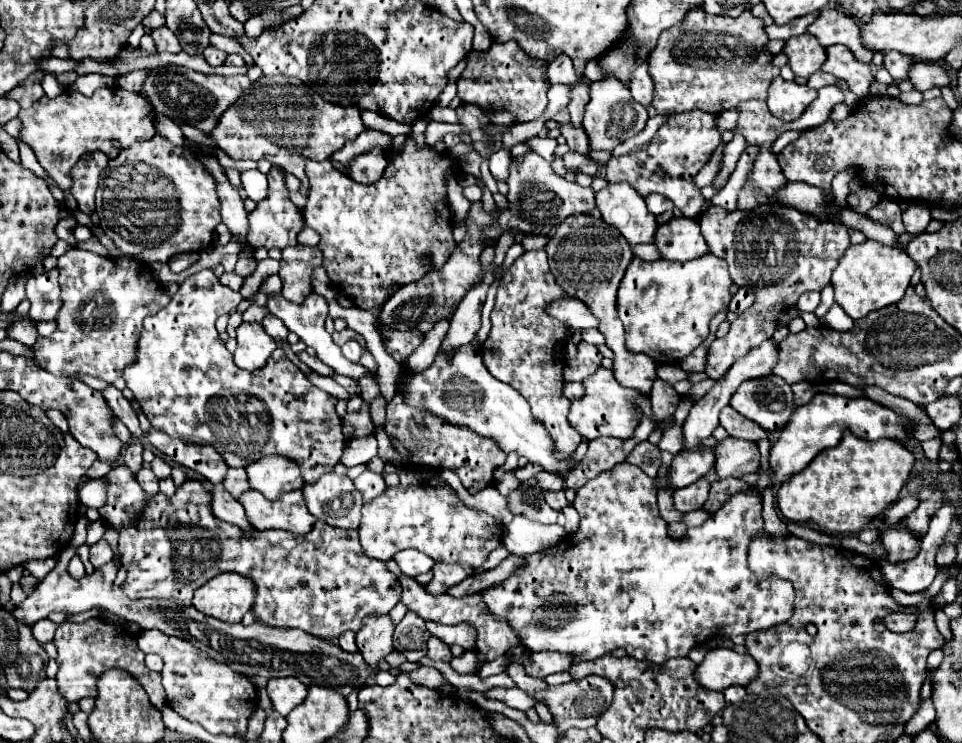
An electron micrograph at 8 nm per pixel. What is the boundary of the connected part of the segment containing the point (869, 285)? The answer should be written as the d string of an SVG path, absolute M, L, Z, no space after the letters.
M866 239L860 245L850 245L832 273L832 287L836 293L836 303L852 317L862 319L870 311L882 309L900 301L910 285L916 271L916 263L900 249L886 247L878 241Z

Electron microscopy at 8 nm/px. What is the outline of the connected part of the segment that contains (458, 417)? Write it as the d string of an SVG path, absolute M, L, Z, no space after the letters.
M472 345L460 347L452 359L446 359L438 353L436 361L422 373L408 375L406 383L402 379L396 387L404 389L404 403L416 409L424 409L436 417L446 419L450 425L466 427L478 433L480 437L492 439L506 455L516 453L518 457L526 457L530 463L542 465L548 473L568 473L578 467L578 463L568 457L568 461L556 461L556 453L552 453L552 437L540 421L532 417L532 409L528 409L528 401L516 393L510 385L496 381L482 363L480 353Z

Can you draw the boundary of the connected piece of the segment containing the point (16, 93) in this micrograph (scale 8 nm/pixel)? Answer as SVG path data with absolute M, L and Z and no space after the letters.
M40 73L28 77L20 87L12 89L12 93L6 93L6 97L12 97L14 101L18 101L22 109L28 109L34 101L38 101L44 95L42 85L40 85L40 79L42 79Z

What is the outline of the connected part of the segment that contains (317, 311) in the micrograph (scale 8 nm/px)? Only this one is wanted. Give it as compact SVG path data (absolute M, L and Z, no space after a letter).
M268 293L268 303L266 303L266 309L268 309L272 315L276 315L278 319L282 319L284 325L286 325L292 333L296 333L296 335L300 337L300 341L304 341L308 347L312 347L312 349L316 351L318 359L320 359L322 363L326 363L328 367L332 367L338 375L346 375L346 377L350 377L350 379L354 379L354 381L358 381L358 379L362 379L364 375L368 375L370 379L378 381L378 377L376 377L374 373L368 373L366 367L362 367L362 365L358 365L358 363L352 363L352 361L348 361L348 359L342 355L340 347L334 343L332 335L330 335L330 333L326 331L326 327L324 327L324 321L326 321L328 317L328 308L328 301L326 301L322 295L318 295L318 293L312 293L312 295L304 301L304 305L292 305L292 301L284 301L284 297L280 297L280 293Z

